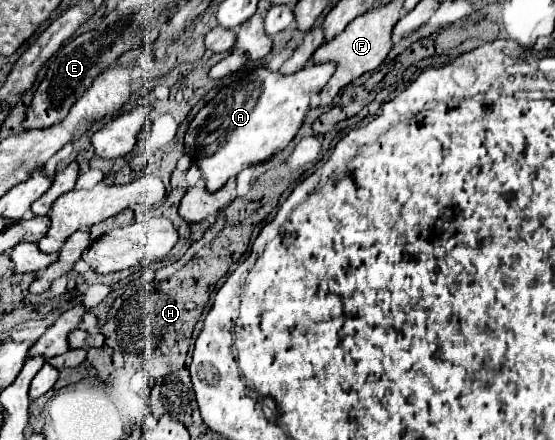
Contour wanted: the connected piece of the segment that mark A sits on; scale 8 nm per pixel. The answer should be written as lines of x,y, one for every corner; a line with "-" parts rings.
336,61
308,63
292,75
282,75
278,71
270,71
268,67
260,65
248,75
244,75
242,79
236,79
230,85
222,87
216,93
216,97
198,111
198,115
192,119
184,137
186,153
192,155
192,163
196,163
202,169
202,175
206,179
206,189
210,193
218,191
228,181
228,177
238,175
242,169
250,165
264,163
274,153
282,151
294,139
294,135
298,133
304,121
304,115
310,109
310,95
318,93
328,83
334,69
336,69

